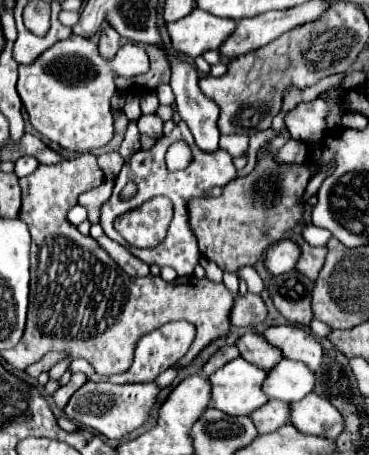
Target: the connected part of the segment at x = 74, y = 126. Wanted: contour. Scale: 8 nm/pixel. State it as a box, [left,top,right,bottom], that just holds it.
[18,34,148,152]

